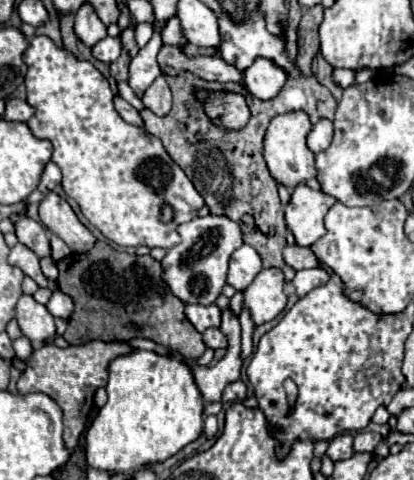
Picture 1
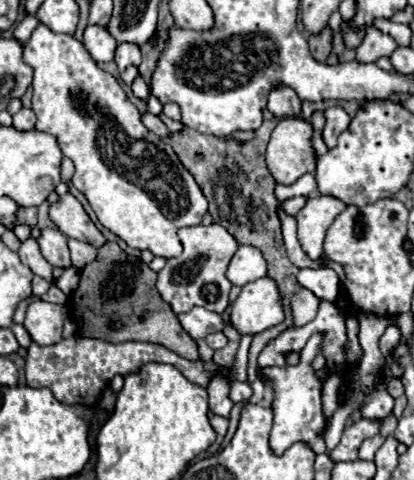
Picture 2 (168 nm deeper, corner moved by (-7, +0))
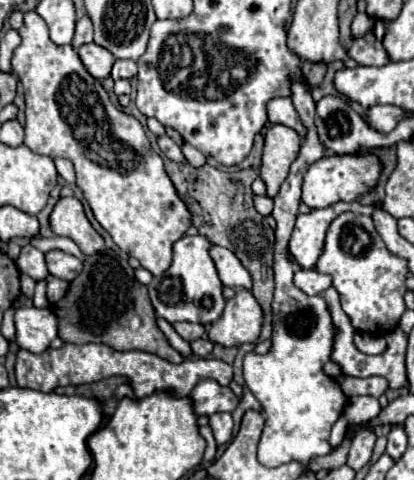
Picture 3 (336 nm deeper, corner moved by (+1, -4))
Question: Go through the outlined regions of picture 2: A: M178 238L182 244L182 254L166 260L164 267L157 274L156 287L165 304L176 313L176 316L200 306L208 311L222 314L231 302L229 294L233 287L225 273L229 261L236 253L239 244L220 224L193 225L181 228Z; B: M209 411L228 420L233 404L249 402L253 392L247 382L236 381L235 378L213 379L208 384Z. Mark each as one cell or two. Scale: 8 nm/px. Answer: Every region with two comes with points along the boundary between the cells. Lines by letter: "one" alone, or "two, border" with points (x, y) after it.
A: one
B: two, border (231, 377), (228, 383), (228, 398), (233, 403)

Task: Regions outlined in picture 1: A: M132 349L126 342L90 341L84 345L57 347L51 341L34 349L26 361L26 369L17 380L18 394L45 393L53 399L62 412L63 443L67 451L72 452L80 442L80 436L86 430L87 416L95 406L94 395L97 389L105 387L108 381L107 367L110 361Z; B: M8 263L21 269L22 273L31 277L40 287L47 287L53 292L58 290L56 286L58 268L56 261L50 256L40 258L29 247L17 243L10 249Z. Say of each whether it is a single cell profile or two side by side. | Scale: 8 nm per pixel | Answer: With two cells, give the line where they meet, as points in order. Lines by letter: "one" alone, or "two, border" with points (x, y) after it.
A: one
B: two, border (40, 258), (40, 271), (47, 279), (55, 282)

